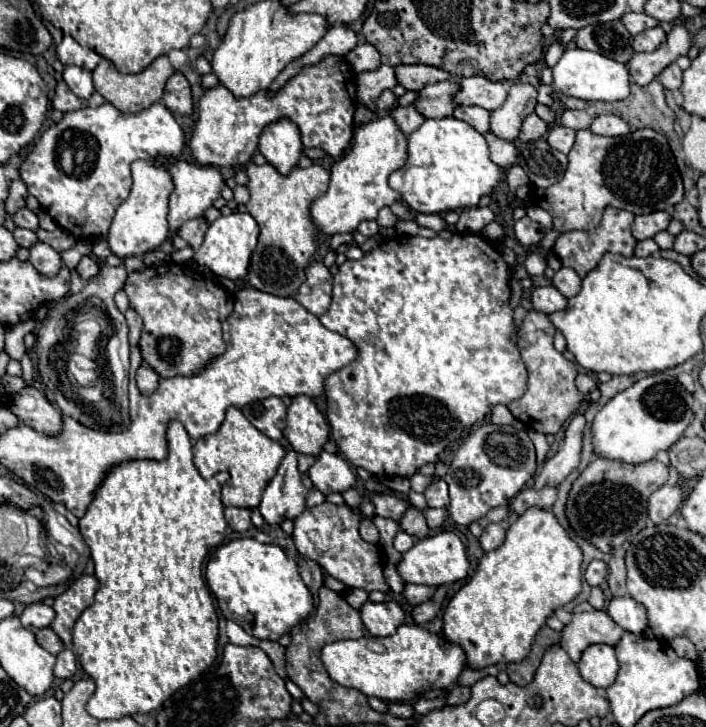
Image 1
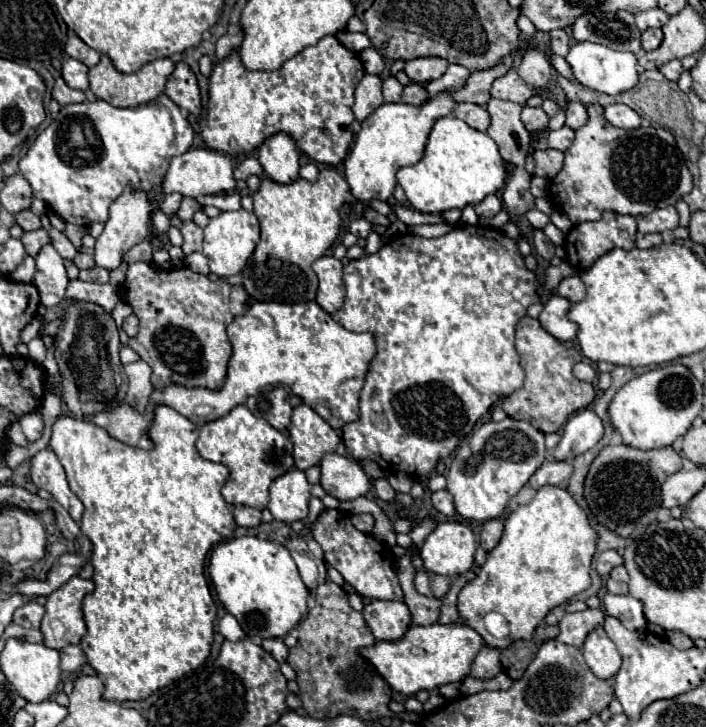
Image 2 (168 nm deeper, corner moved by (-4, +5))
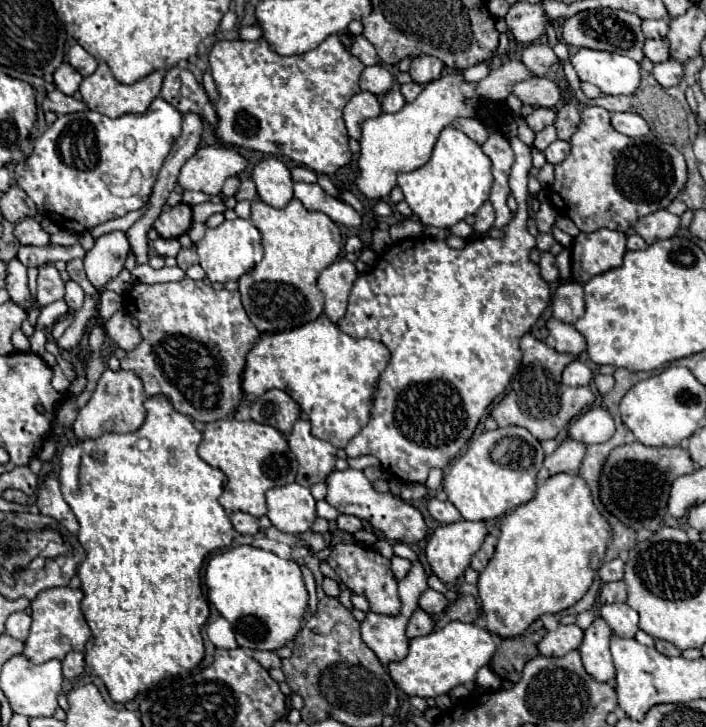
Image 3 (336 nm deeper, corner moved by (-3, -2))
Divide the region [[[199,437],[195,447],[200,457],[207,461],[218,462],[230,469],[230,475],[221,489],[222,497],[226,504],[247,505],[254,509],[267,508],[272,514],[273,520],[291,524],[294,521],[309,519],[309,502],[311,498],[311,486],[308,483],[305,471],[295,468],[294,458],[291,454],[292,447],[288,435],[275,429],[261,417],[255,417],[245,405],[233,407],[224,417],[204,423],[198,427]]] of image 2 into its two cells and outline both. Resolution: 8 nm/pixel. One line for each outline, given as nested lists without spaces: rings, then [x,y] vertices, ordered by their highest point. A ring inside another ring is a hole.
[[[245,405],[233,407],[224,417],[198,427],[195,447],[200,457],[218,462],[230,469],[230,475],[221,489],[226,504],[247,505],[254,509],[267,508],[269,487],[280,475],[295,468],[288,435],[275,429],[261,417],[255,417]]]
[[[292,468],[276,477],[269,487],[267,509],[273,520],[291,524],[294,521],[309,519],[311,486],[305,471]]]

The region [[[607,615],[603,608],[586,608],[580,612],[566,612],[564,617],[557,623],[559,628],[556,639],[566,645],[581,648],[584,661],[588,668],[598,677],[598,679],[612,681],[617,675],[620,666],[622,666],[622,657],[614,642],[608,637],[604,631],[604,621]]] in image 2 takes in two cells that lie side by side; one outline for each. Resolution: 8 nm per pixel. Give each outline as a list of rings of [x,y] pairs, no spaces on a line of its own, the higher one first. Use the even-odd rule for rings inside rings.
[[[586,608],[580,612],[566,612],[557,623],[559,628],[556,639],[566,645],[581,648],[585,639],[594,629],[604,626],[607,615],[603,608]]]
[[[603,626],[590,632],[581,651],[586,665],[598,679],[614,680],[622,666],[622,657]]]

